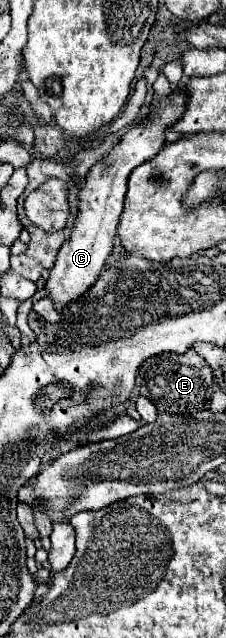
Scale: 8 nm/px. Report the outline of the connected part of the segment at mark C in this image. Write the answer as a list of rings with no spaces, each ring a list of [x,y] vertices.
[[[169,95],[159,103],[159,111],[153,119],[147,119],[141,125],[131,127],[123,135],[119,145],[107,157],[103,157],[99,165],[91,167],[91,173],[87,175],[87,181],[79,193],[79,215],[73,233],[59,249],[55,267],[49,271],[49,279],[43,287],[45,297],[53,301],[57,311],[83,297],[97,281],[115,245],[117,225],[127,193],[127,179],[135,167],[159,153],[159,149],[165,145],[165,129],[167,125],[171,125],[171,121],[175,121],[175,117],[179,117],[179,113],[183,113],[183,97]]]

